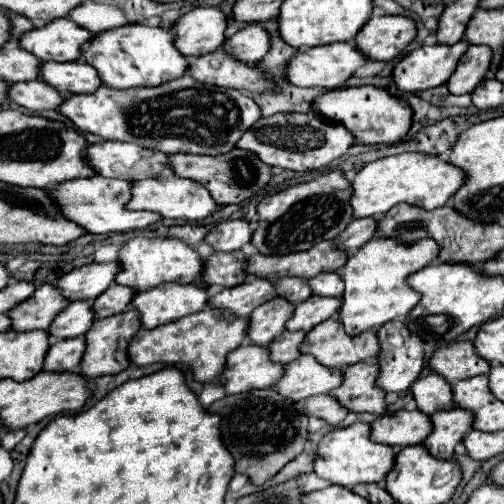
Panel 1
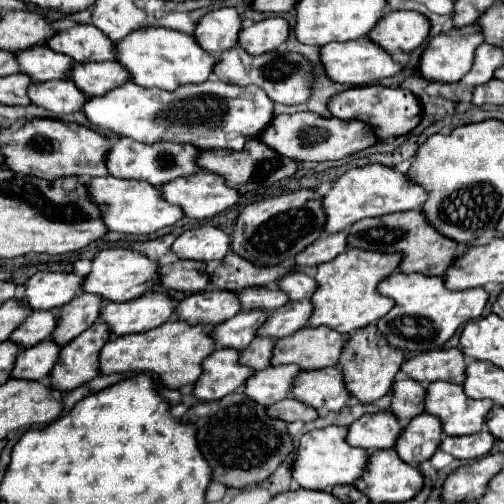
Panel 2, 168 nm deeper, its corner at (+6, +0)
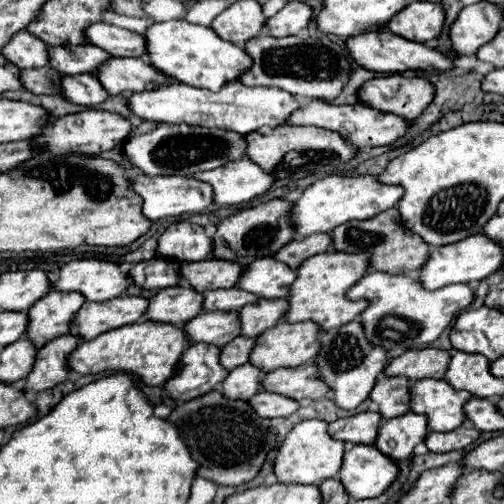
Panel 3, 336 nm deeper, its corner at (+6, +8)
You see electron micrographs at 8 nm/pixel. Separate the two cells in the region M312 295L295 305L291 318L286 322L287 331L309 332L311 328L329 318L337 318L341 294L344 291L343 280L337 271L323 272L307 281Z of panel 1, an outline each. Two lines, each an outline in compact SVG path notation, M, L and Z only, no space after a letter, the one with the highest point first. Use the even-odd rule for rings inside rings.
M337 271L319 273L311 277L307 285L311 288L312 295L321 297L341 298L344 291L343 280L340 279Z
M311 295L307 300L295 305L291 318L286 322L287 331L309 332L311 328L329 318L337 318L341 298Z

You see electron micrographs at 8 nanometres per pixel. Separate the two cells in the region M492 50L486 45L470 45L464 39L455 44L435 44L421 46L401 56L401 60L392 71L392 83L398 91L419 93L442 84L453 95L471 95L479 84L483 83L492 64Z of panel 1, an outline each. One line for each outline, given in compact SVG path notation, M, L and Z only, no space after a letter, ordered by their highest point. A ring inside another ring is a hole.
M464 39L451 45L422 45L401 56L392 71L392 83L398 91L404 93L419 93L442 84L446 85L469 47L469 42Z
M470 45L458 67L447 81L447 89L453 95L471 95L483 83L492 64L492 50L486 45Z

